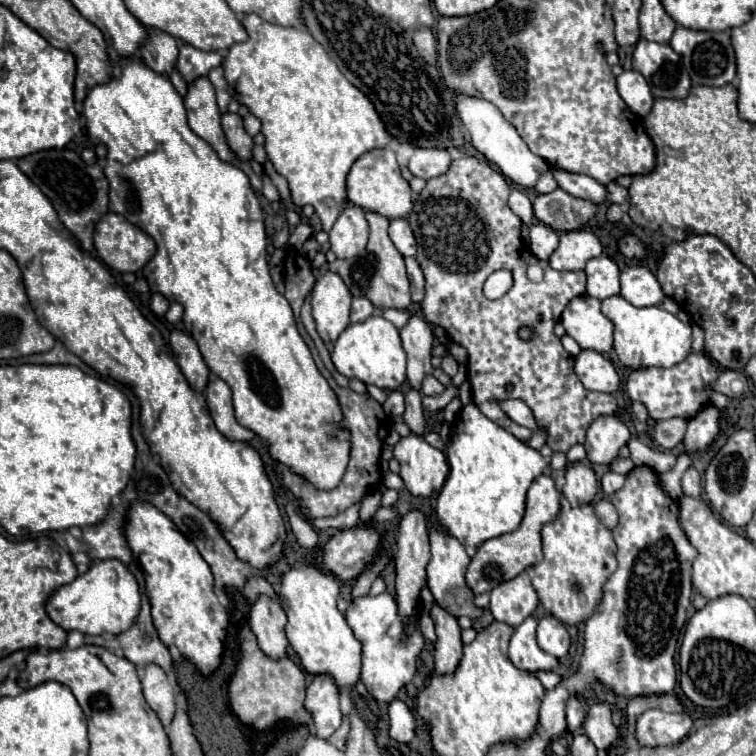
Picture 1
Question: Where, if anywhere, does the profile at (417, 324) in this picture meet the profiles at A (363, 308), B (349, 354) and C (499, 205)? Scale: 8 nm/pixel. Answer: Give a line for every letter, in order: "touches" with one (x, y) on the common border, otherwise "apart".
A: apart
B: touches (405, 356)
C: touches (425, 319)

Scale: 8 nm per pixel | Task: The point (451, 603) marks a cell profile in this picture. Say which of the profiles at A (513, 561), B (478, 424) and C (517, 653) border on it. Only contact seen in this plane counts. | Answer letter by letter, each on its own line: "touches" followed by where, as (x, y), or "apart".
A: touches (466, 581)
B: touches (453, 536)
C: apart

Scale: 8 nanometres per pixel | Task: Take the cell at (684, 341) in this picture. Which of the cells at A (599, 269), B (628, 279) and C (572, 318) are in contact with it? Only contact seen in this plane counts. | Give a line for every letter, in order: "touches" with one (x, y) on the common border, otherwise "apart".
A: touches (610, 296)
B: touches (634, 304)
C: touches (610, 322)

